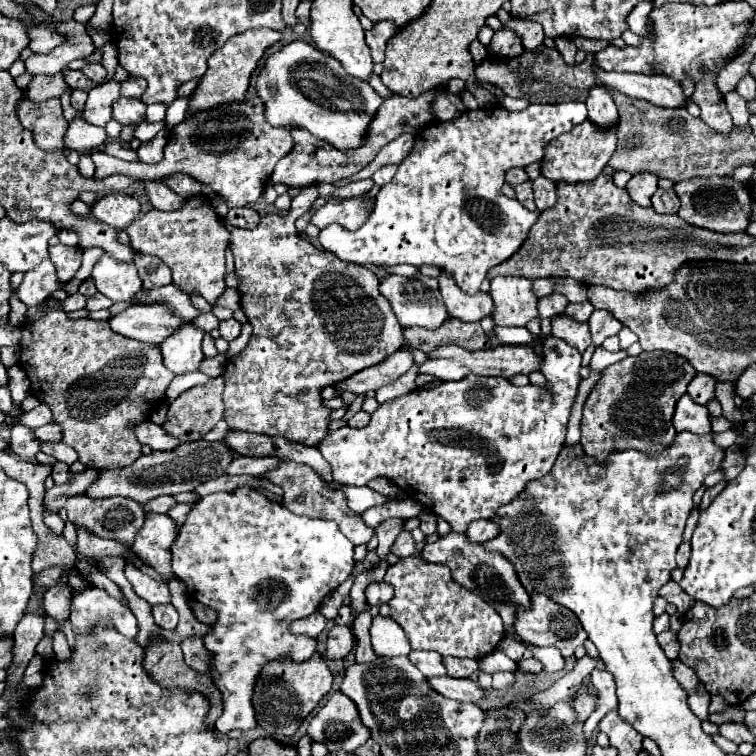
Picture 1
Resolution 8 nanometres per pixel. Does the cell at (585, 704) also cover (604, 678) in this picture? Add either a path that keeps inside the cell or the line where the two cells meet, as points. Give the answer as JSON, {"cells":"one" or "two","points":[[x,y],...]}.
{"cells":"two","points":[[584,722],[586,722],[586,719],[588,719],[588,717],[596,710],[596,705],[598,702],[597,696]]}

